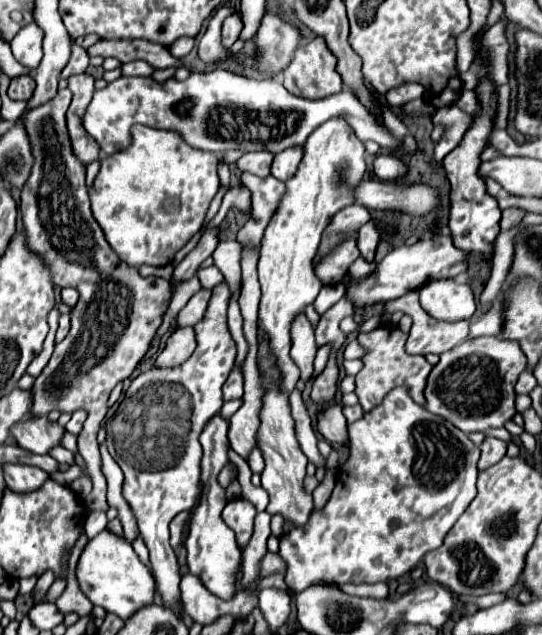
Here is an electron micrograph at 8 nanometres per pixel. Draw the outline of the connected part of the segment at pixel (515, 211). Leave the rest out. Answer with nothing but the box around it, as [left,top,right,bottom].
[500,208,526,230]

